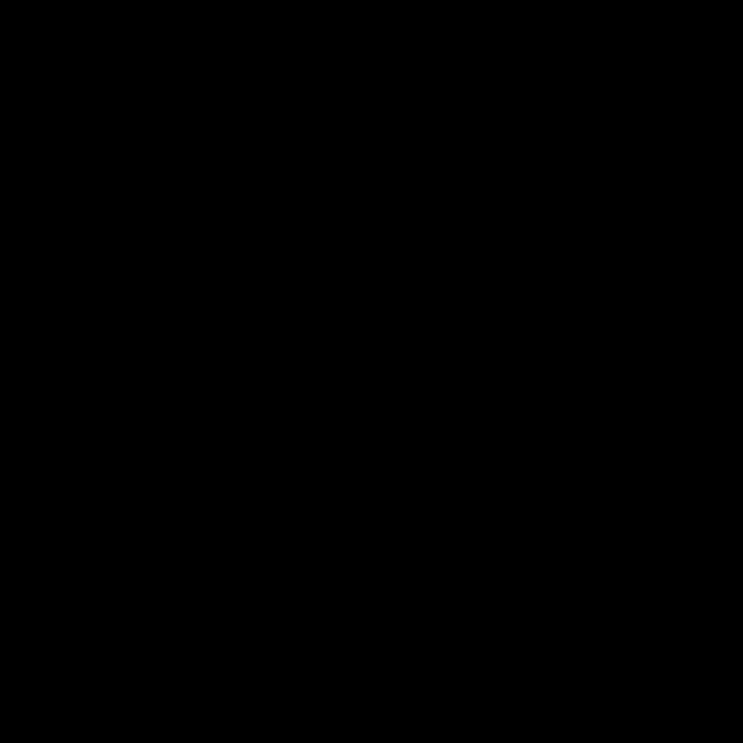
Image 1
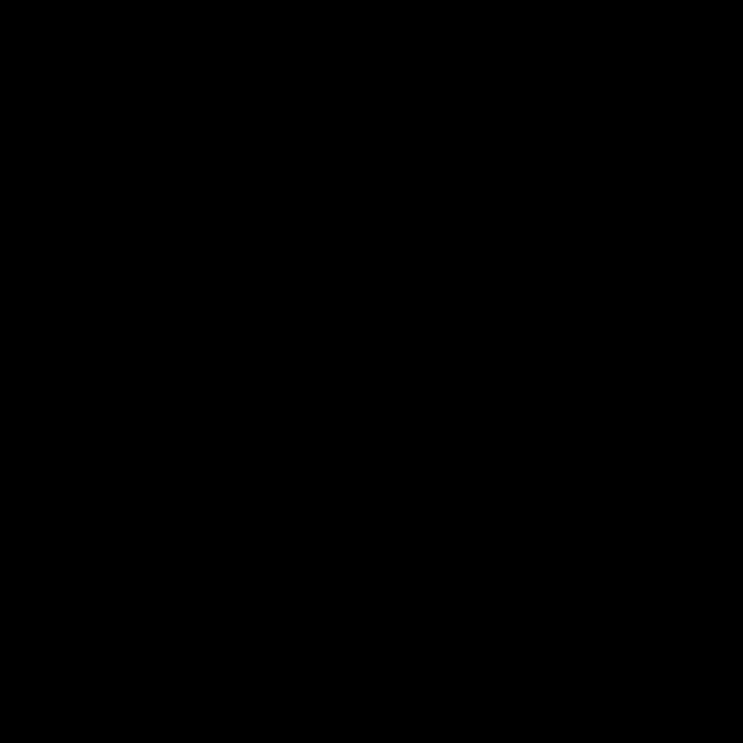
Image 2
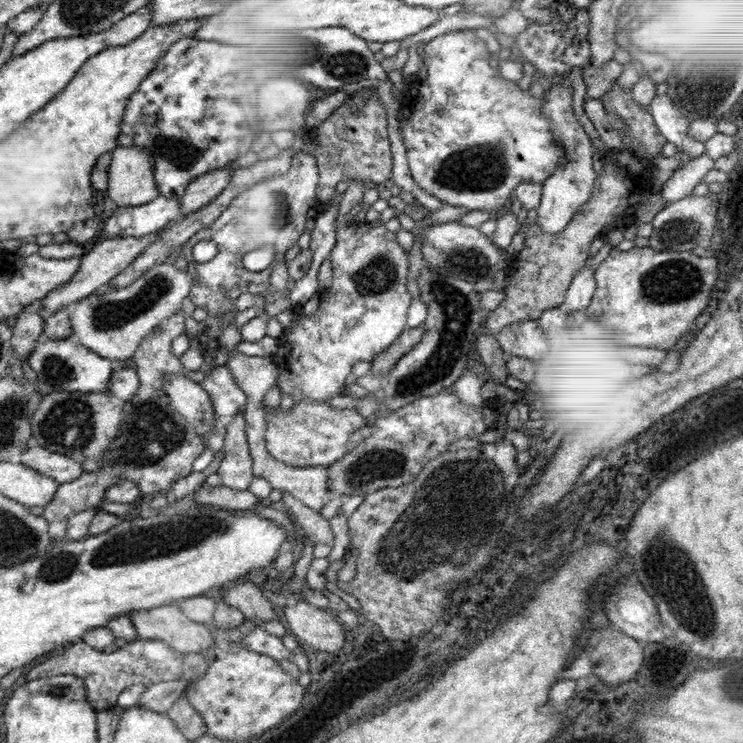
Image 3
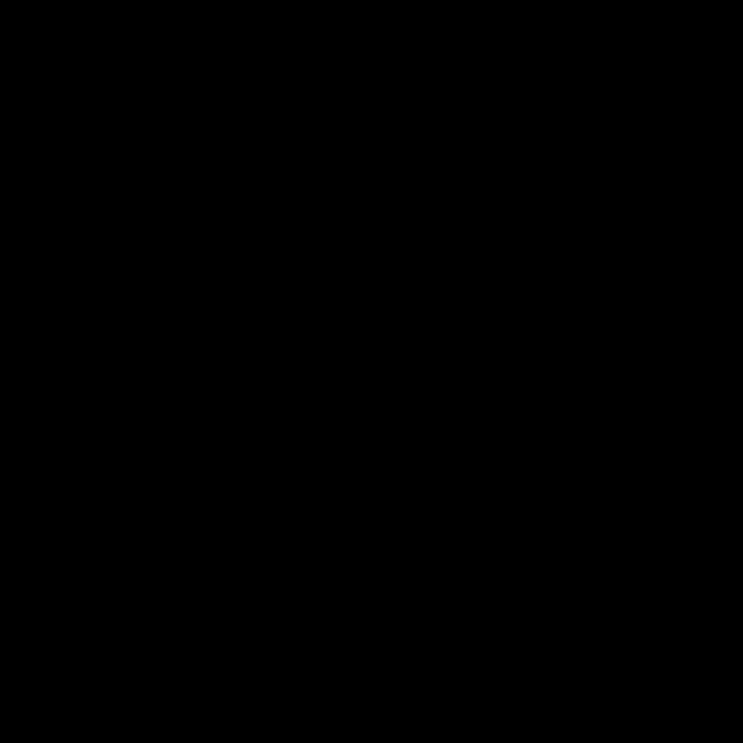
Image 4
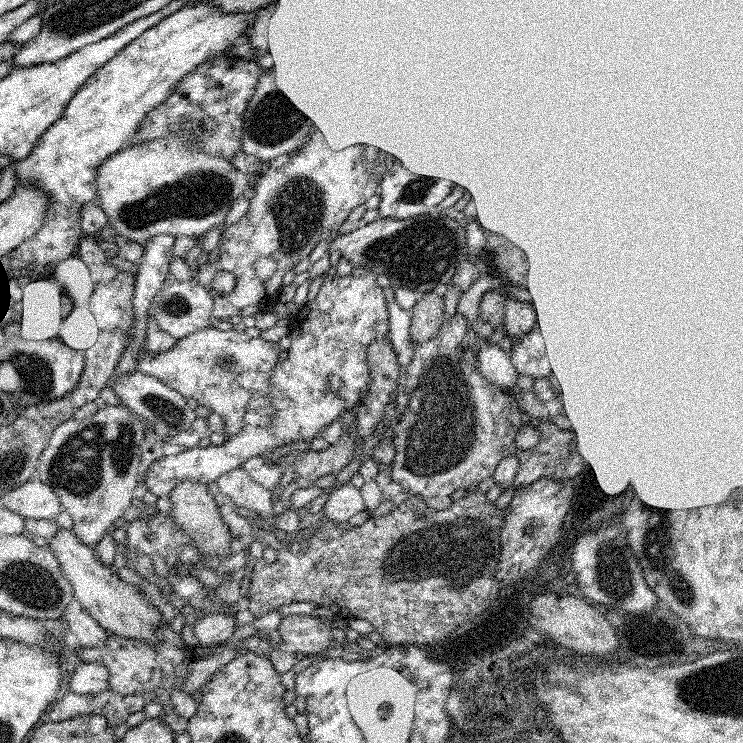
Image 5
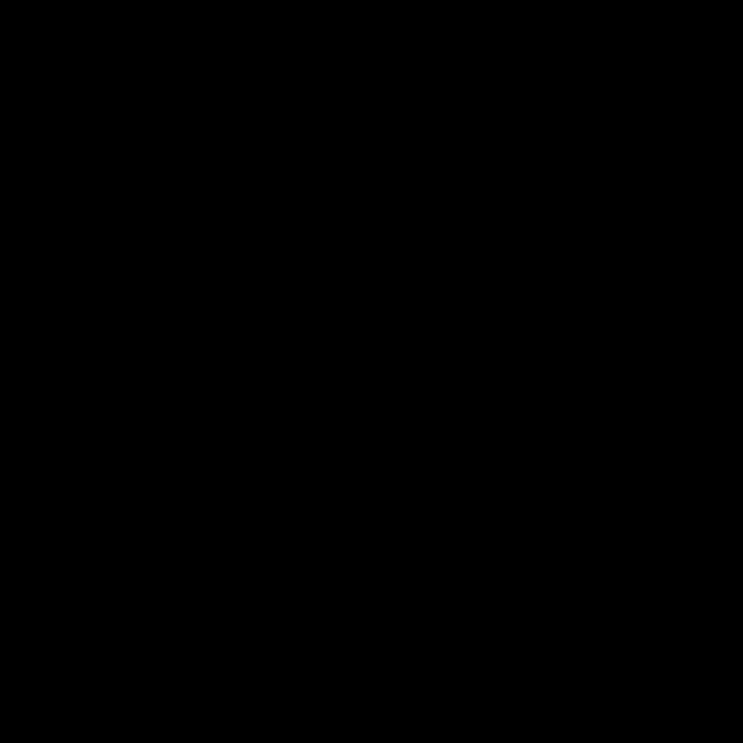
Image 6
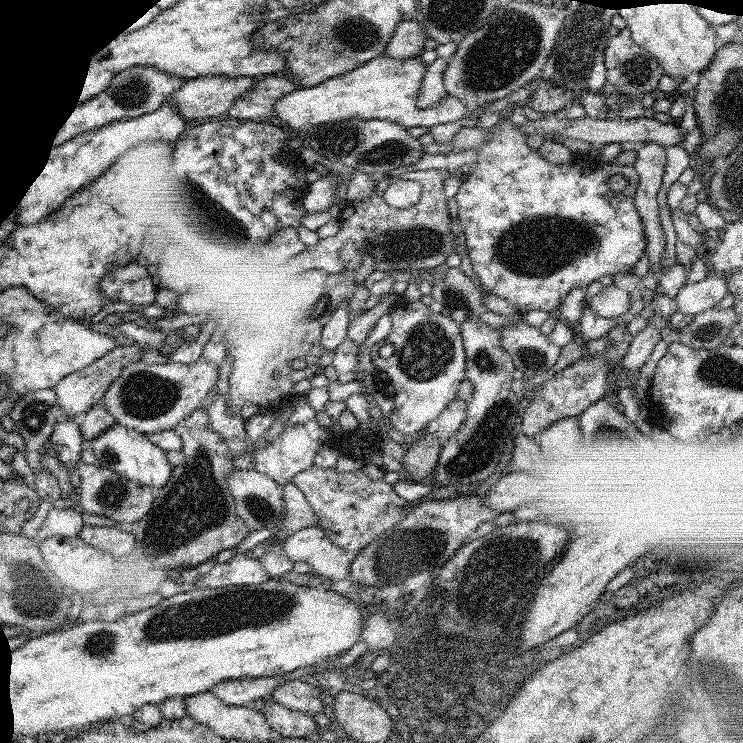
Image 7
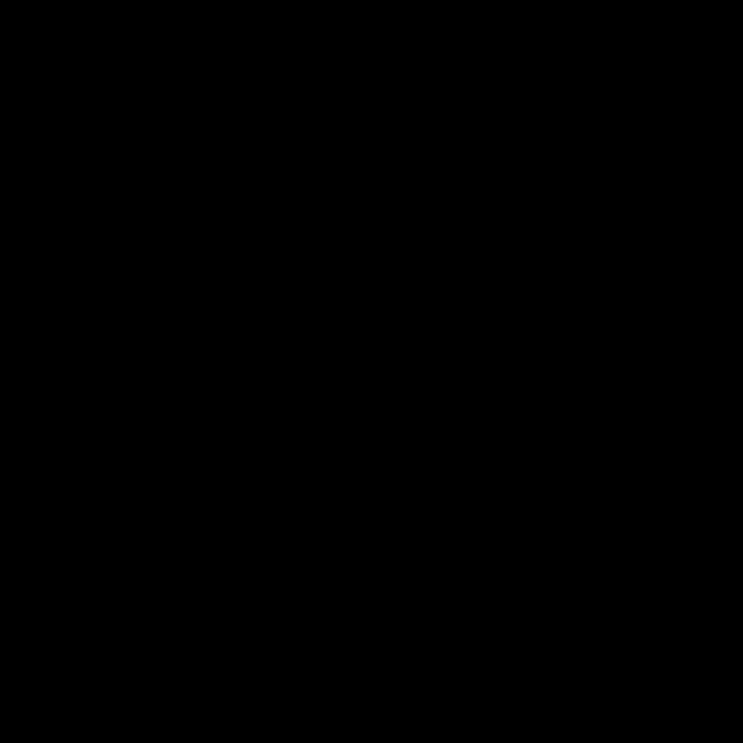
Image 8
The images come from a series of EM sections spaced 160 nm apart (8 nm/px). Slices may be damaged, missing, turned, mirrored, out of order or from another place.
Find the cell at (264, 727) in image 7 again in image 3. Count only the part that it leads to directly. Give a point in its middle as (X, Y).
(169, 624)

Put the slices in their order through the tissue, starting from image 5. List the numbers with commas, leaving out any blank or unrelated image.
5, 3, 7

